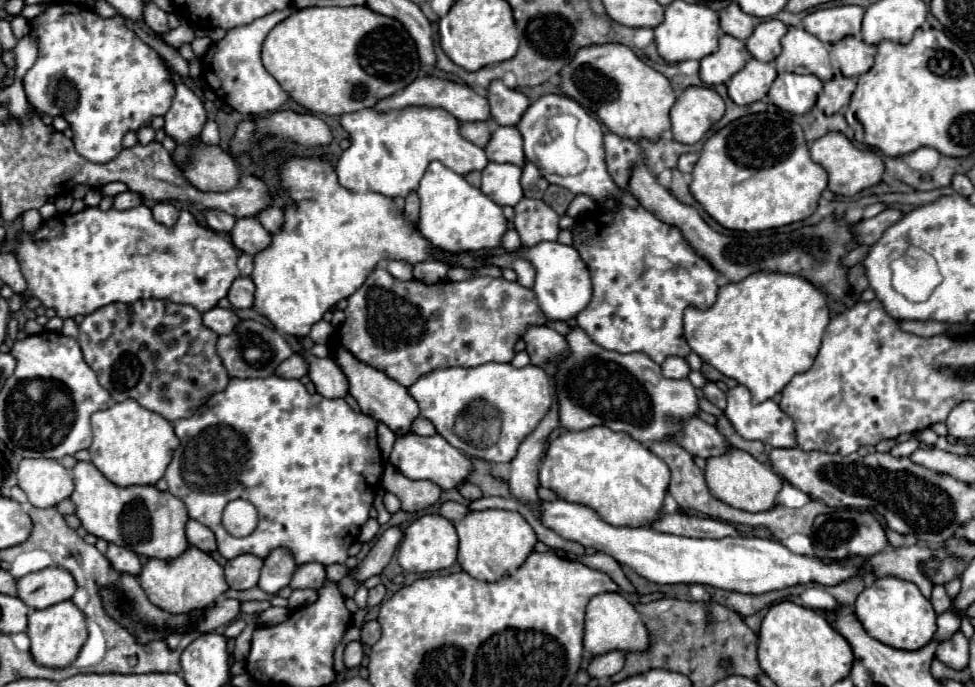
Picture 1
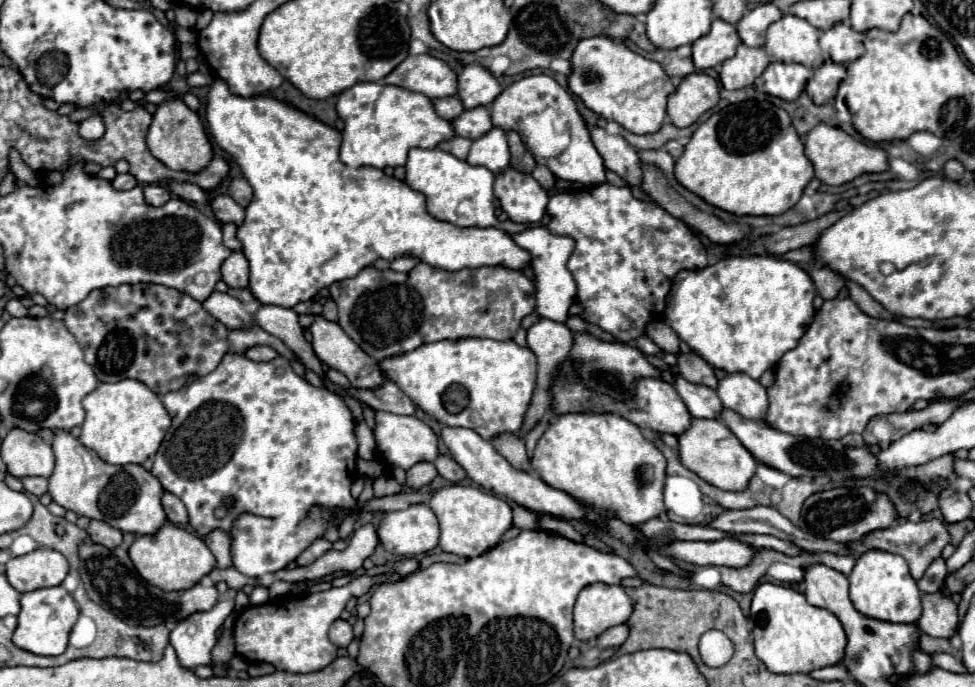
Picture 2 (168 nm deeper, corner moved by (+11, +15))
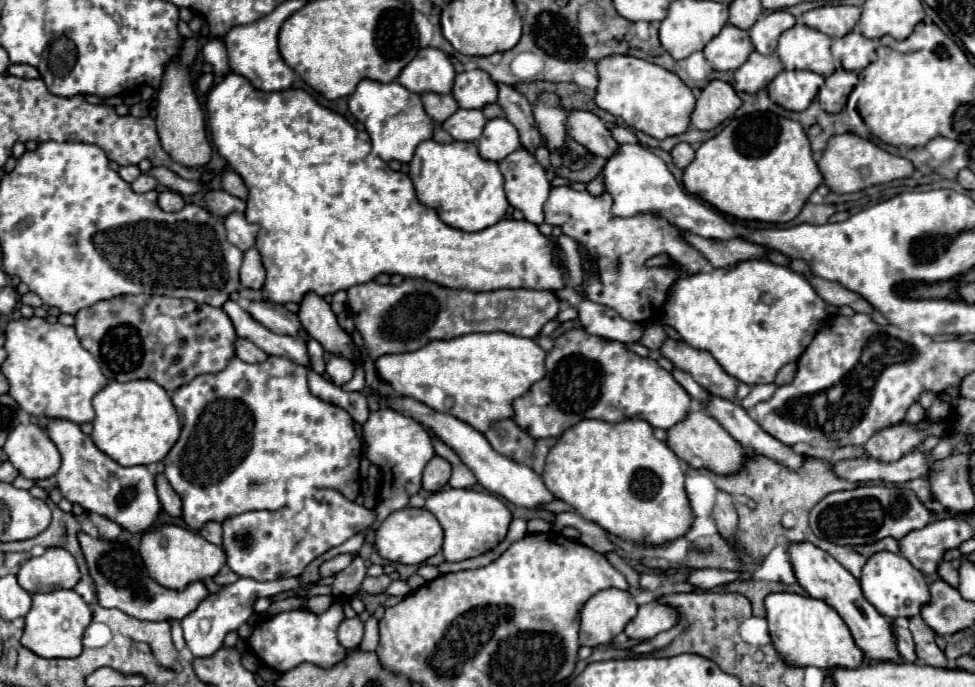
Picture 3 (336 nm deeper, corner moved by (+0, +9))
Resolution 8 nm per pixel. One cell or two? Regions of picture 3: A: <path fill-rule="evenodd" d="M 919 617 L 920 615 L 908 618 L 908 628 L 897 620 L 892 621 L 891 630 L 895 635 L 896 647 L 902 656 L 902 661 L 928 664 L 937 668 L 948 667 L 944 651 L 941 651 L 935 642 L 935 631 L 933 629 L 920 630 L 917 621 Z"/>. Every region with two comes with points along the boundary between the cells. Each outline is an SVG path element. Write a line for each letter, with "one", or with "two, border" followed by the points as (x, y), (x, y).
A: two, border (908, 627), (914, 645), (918, 662)

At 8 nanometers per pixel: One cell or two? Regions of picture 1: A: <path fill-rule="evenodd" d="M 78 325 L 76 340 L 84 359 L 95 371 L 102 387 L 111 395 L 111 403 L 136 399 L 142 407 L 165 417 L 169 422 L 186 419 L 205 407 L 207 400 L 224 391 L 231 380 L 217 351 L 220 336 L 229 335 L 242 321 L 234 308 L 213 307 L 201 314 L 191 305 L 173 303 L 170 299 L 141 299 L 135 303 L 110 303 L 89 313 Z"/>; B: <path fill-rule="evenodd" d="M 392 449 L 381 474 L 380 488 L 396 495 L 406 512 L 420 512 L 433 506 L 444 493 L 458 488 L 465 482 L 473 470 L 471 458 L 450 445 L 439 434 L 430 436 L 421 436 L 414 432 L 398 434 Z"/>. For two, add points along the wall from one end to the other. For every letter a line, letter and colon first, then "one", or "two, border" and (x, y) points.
A: two, border (202, 314), (201, 321), (219, 336)
B: two, border (387, 463), (392, 464), (408, 478), (431, 480), (443, 493)

